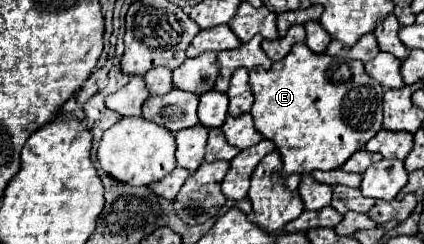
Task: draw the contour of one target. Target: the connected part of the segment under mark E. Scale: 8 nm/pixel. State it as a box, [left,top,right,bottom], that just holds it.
[249,43,385,175]

